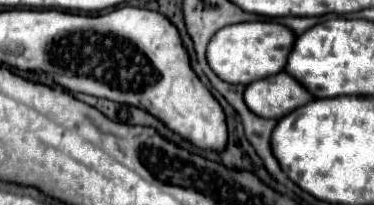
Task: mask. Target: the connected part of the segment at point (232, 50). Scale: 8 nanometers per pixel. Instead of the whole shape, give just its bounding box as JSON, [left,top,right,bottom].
[206,21,294,85]

